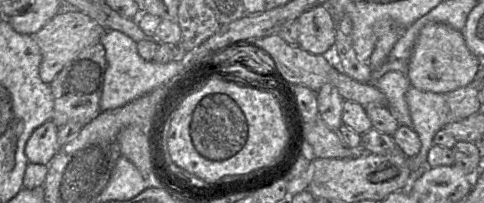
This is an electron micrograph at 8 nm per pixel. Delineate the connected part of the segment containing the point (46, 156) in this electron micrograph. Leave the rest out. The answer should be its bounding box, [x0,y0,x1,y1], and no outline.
[25,120,59,164]

